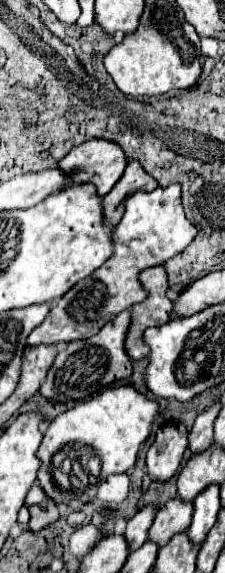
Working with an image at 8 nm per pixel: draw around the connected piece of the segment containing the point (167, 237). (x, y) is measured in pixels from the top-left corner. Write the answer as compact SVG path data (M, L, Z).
M177 184L169 188L155 188L153 192L131 194L125 200L125 214L121 222L111 232L113 254L101 268L97 268L97 272L93 272L93 276L85 278L85 282L77 282L77 286L73 286L65 298L59 298L51 306L45 320L27 336L27 346L87 340L89 336L97 334L105 322L113 320L121 310L127 310L145 298L145 290L141 290L137 274L145 268L165 264L169 258L189 246L195 234L197 228L183 214Z

